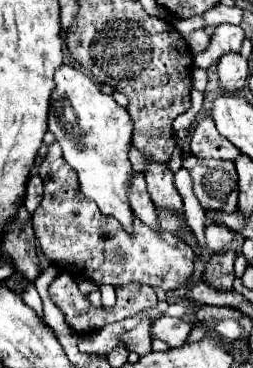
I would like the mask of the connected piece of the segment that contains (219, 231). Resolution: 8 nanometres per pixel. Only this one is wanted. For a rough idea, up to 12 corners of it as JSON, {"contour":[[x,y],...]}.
{"contour":[[207,219],[209,251],[221,253],[231,245],[233,231]]}

